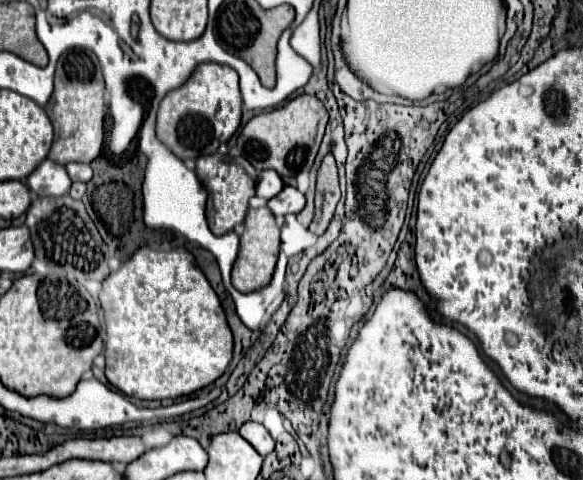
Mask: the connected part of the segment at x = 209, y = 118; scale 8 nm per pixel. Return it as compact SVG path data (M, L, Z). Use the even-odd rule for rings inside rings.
M216 62L198 64L192 76L176 90L168 92L156 114L156 138L180 160L214 154L220 142L226 142L240 126L242 98L238 74L230 66Z

